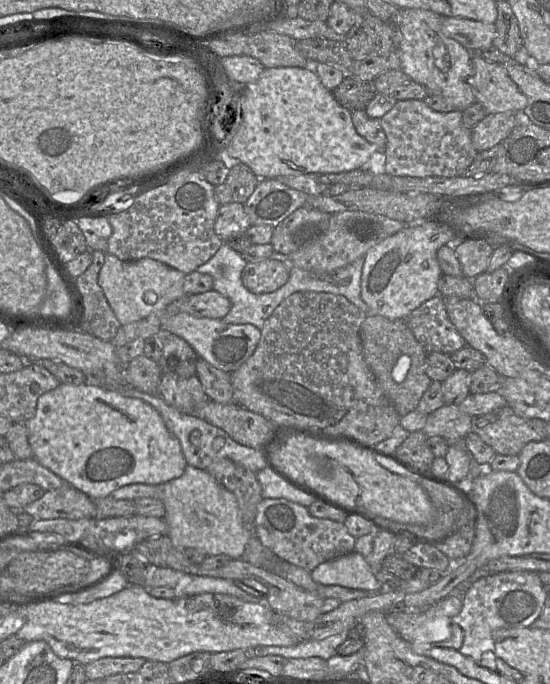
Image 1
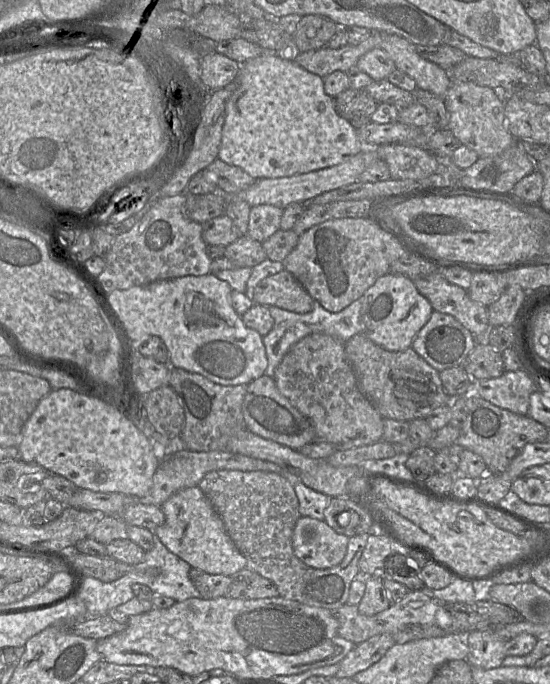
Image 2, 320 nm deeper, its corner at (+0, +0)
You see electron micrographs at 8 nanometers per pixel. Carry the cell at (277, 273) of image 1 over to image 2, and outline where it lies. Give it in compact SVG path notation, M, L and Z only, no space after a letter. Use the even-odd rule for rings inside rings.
M287 270L261 280L252 294L255 304L306 314L313 309L313 299L297 279Z

